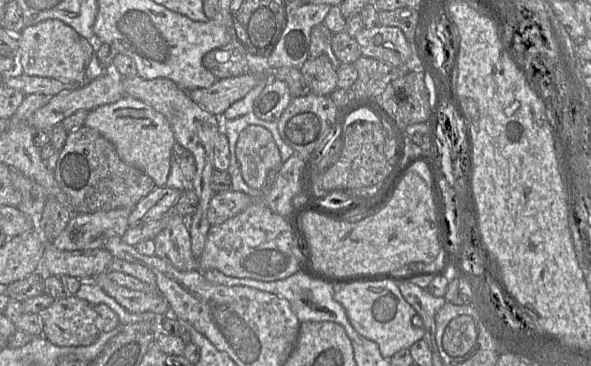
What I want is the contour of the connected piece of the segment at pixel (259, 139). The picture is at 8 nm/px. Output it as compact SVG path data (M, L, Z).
M249 125L239 134L235 153L243 180L254 189L264 190L268 173L283 164L272 134L259 125Z

